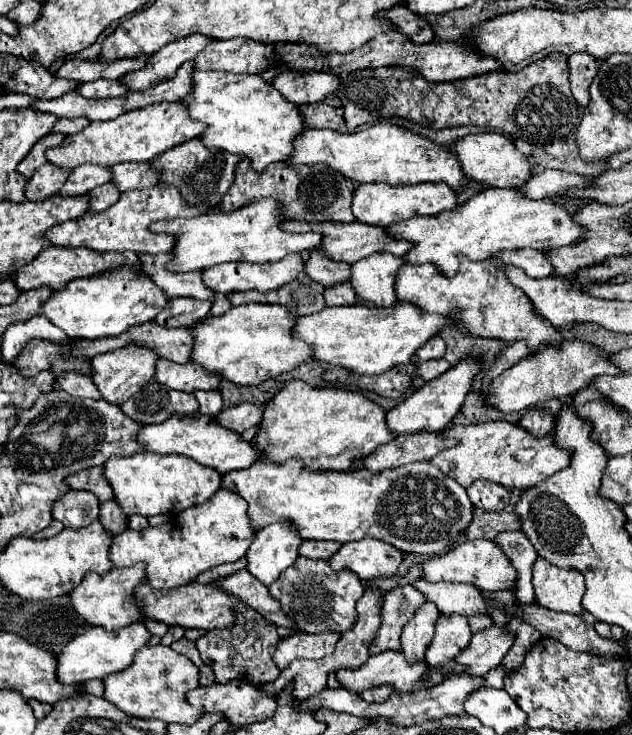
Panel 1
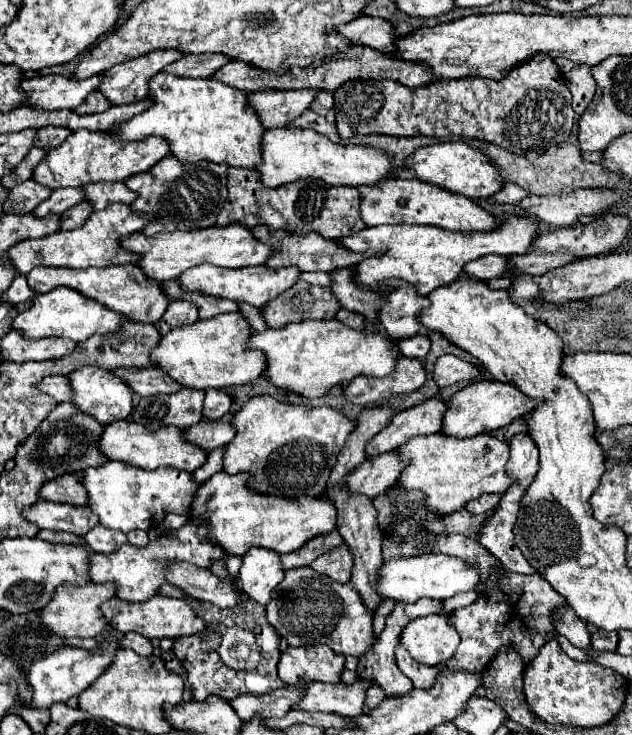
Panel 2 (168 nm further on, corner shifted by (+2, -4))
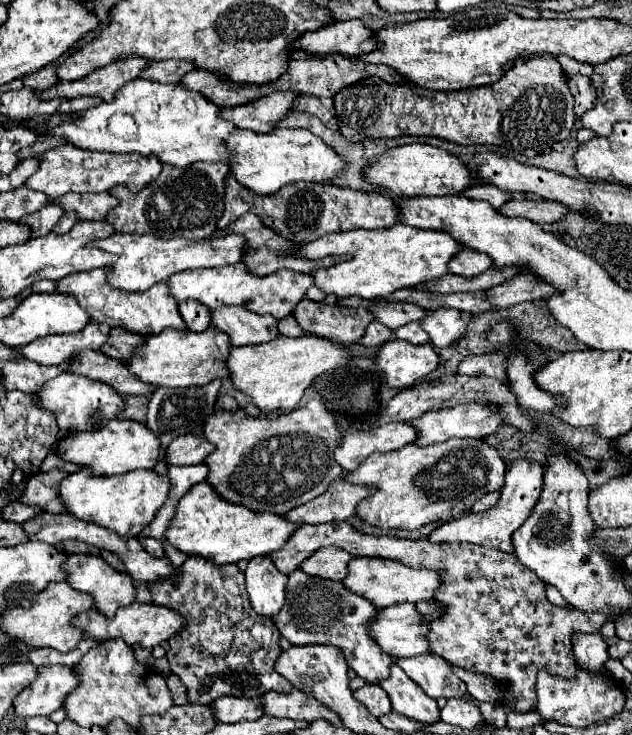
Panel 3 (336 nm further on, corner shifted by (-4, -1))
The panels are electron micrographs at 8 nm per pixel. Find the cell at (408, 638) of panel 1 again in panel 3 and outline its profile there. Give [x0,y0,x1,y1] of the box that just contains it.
[396,653,466,699]

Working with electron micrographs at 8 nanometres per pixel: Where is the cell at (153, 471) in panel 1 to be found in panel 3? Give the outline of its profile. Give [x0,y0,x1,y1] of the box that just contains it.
[58,469,168,537]

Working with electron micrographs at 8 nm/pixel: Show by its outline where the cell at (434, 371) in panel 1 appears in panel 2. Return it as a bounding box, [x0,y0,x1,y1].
[432,356,490,388]

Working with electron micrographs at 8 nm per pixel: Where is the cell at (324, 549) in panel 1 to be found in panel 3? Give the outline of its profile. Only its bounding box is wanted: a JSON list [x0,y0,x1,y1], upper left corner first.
[268,521,606,713]

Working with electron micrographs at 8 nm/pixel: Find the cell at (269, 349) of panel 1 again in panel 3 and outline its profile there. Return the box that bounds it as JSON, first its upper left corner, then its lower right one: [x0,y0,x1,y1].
[124,327,230,387]

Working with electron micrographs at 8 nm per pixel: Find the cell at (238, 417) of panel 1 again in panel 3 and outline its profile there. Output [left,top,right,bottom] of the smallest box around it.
[166,435,212,465]

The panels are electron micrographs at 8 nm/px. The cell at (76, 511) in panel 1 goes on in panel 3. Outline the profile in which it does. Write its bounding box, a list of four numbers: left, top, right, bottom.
[2,501,40,523]

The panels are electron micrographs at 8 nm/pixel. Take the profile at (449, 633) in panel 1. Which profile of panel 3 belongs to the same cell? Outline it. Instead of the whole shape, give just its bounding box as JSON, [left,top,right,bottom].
[368,603,430,659]

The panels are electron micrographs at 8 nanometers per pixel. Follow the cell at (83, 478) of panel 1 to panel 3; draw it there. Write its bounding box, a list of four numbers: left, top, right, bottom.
[18,469,66,513]

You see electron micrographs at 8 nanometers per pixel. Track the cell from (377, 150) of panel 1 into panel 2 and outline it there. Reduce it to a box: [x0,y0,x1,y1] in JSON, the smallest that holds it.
[258,126,394,188]

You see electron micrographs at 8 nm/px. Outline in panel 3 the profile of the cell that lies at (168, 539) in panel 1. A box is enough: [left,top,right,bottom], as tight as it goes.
[64,555,134,617]

